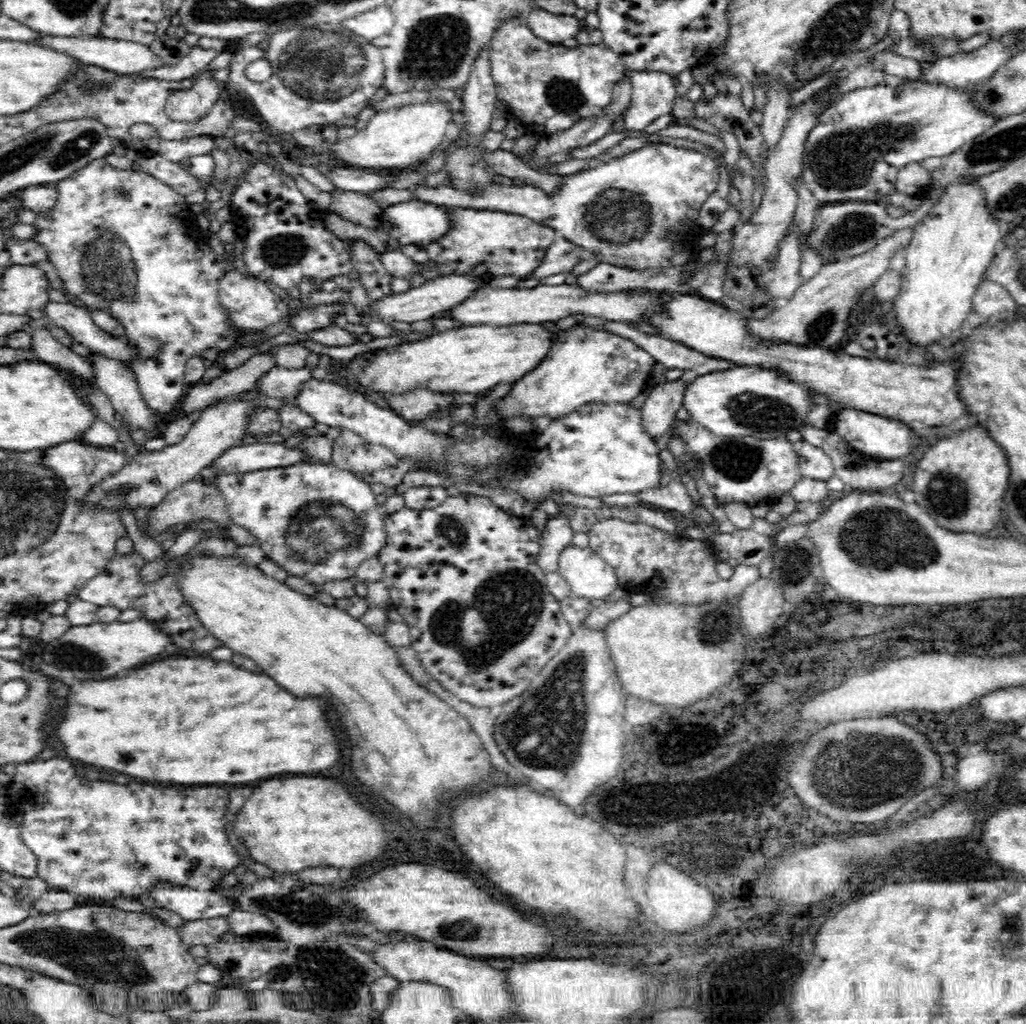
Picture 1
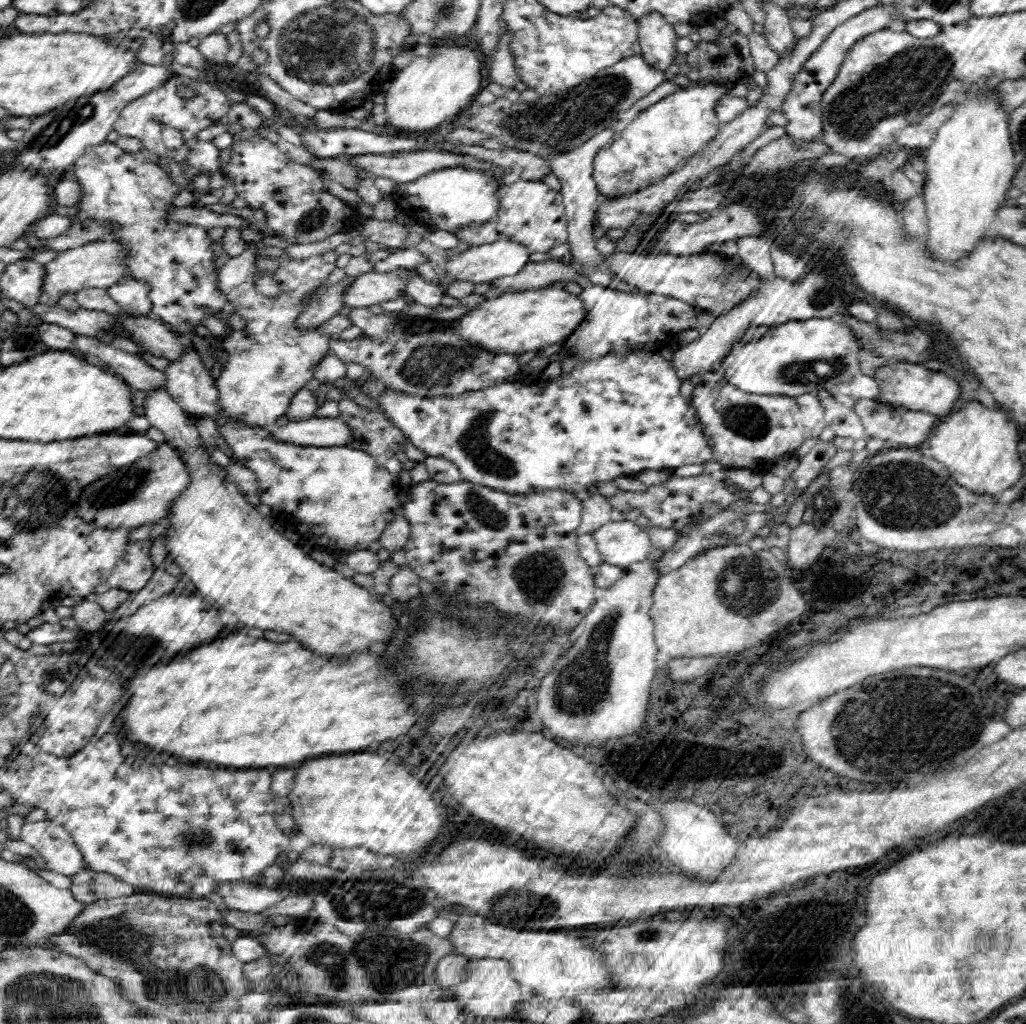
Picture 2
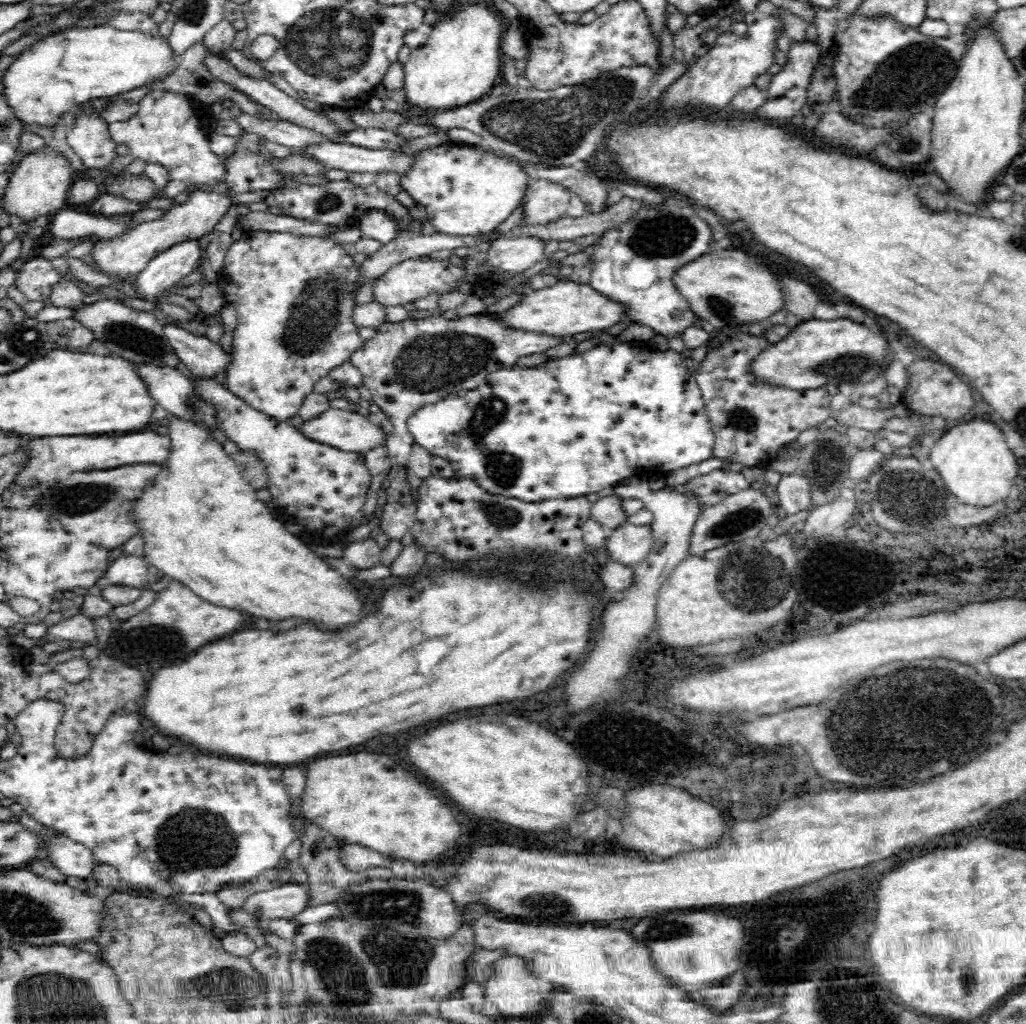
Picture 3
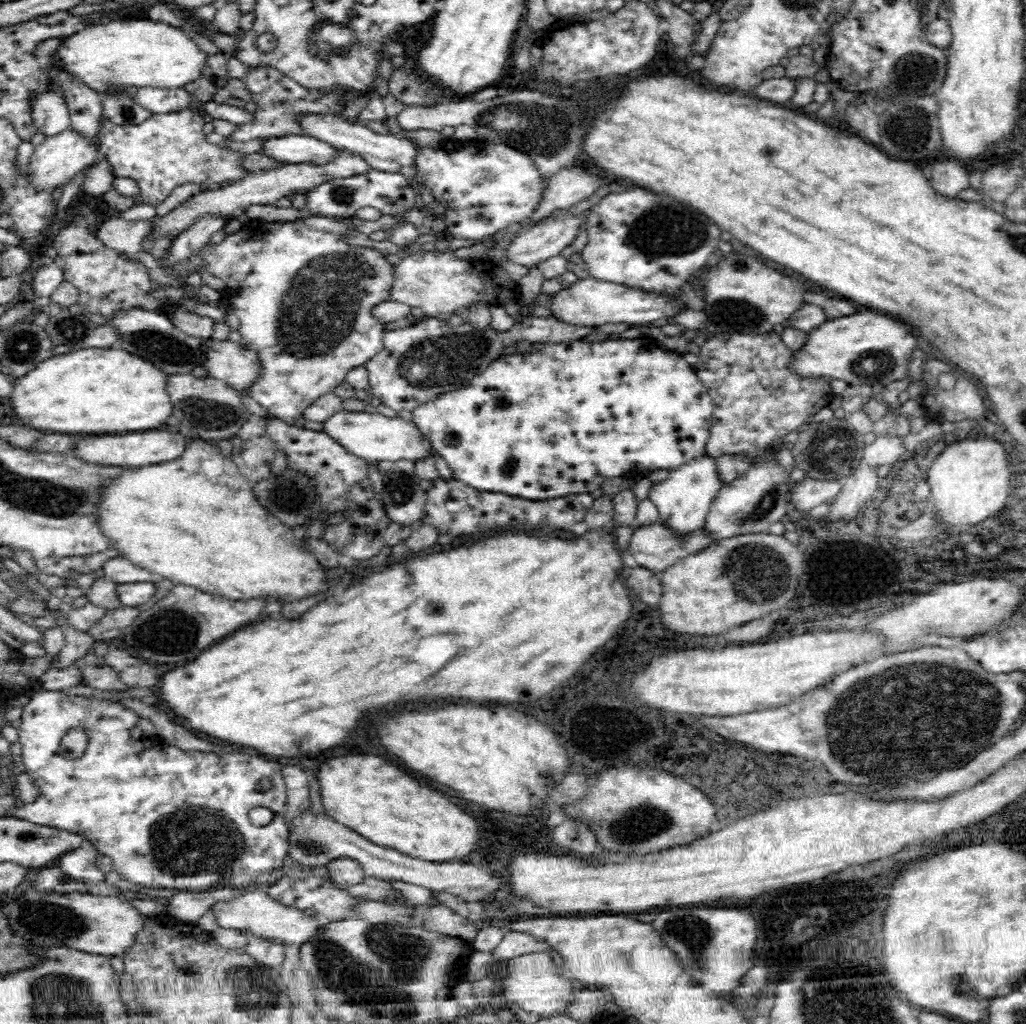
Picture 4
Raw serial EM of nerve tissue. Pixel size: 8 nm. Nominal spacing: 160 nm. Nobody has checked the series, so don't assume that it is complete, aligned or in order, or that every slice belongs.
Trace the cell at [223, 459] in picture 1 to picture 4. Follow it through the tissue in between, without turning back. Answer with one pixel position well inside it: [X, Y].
[371, 436]

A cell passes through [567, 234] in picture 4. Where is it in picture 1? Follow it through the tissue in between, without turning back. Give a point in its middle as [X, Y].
[418, 304]

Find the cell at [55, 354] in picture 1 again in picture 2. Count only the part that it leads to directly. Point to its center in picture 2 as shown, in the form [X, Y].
[139, 375]

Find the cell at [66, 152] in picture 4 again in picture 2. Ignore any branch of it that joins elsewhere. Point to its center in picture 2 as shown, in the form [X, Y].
[20, 198]

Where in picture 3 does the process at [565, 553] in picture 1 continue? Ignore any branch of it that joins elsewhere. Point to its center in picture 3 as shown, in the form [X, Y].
[630, 544]

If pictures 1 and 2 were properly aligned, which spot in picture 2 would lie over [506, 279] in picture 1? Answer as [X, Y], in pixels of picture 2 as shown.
[518, 252]

